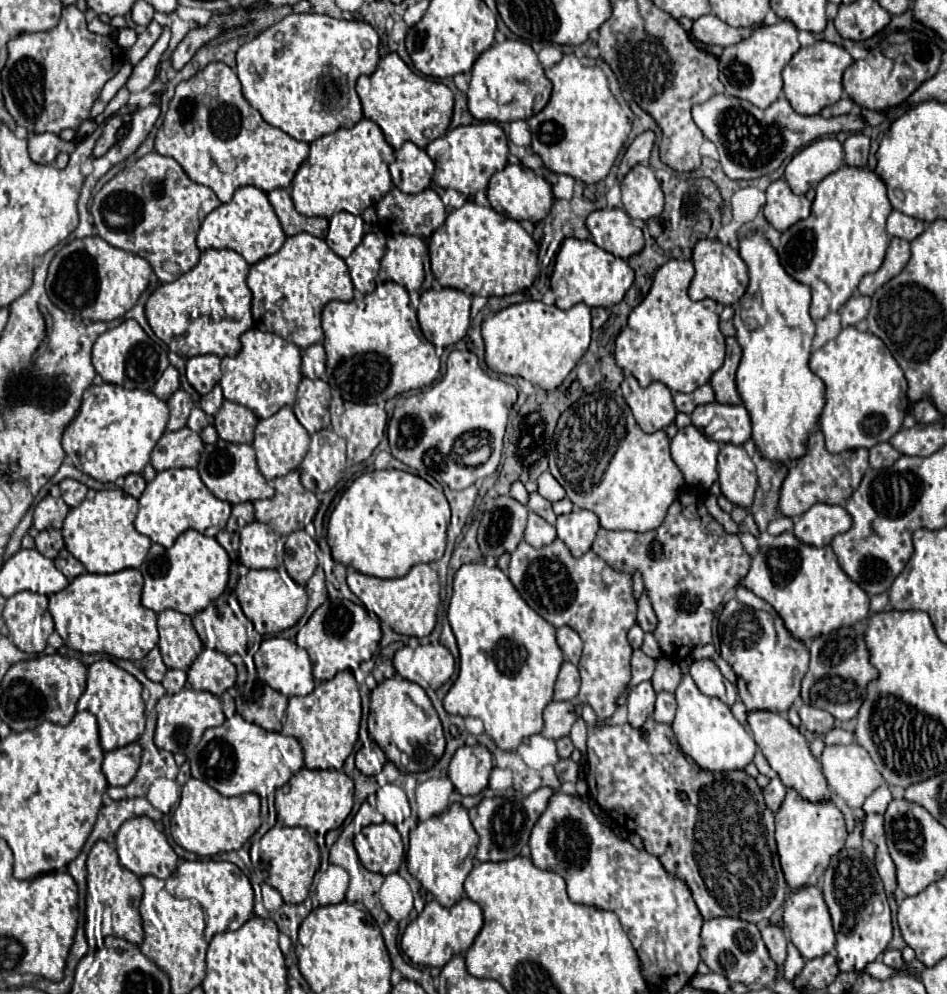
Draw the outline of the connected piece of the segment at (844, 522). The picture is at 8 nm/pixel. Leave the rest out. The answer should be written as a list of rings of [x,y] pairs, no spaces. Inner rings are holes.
[[[816,503],[794,525],[794,535],[814,547],[830,545],[834,535],[846,533],[852,525],[850,513],[842,505]]]

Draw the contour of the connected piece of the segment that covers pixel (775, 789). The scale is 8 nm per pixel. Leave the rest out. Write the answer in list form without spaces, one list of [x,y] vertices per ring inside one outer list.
[[[774,777],[770,779],[768,787],[764,789],[764,799],[766,799],[766,805],[772,813],[776,813],[784,801],[784,795],[786,795],[786,787],[784,783],[780,781],[780,777]]]

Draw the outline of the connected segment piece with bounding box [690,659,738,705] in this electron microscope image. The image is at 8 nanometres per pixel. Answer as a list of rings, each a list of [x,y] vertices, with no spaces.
[[[712,659],[694,661],[690,665],[690,675],[692,675],[696,687],[704,695],[712,695],[712,697],[718,697],[720,701],[724,701],[726,705],[734,705],[738,689],[722,677],[720,669],[716,667],[716,663]]]

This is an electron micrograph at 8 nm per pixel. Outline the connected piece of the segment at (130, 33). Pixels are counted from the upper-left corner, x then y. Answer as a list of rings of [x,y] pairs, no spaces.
[[[120,29],[120,33],[118,33],[118,37],[116,37],[116,43],[128,53],[130,51],[130,47],[136,43],[136,31],[134,29]]]

